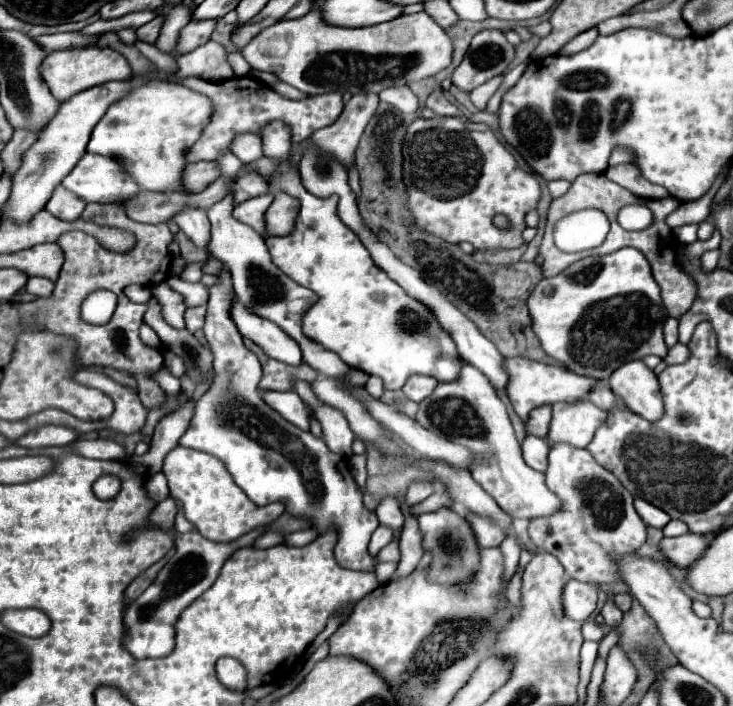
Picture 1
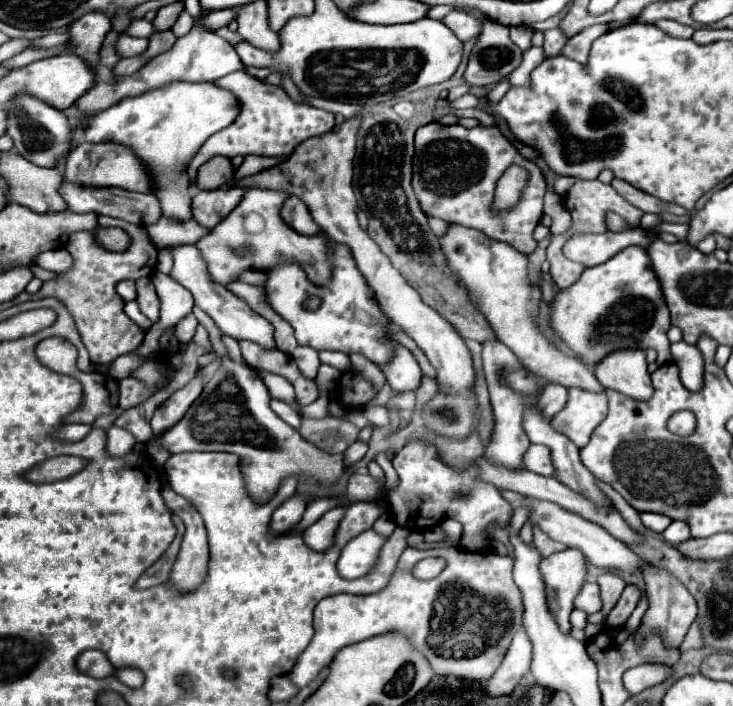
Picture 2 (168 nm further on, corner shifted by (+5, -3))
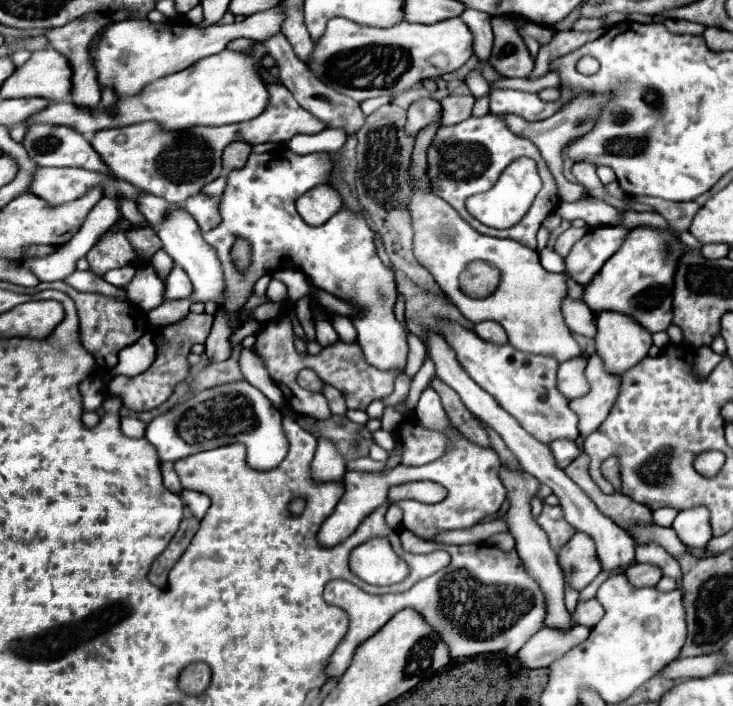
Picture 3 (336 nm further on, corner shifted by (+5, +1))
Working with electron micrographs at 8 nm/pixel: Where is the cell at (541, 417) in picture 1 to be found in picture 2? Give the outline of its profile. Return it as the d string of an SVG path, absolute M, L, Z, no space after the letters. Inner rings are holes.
M546 383L542 389L542 411L546 411L546 415L554 417L558 411L562 411L562 407L568 401L568 387L562 387L558 383Z

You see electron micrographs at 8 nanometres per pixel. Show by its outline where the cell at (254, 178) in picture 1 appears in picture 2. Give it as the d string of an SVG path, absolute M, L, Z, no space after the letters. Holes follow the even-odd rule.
M240 187L194 191L194 197L192 197L194 221L198 221L206 229L214 229L242 201L242 195L244 191Z

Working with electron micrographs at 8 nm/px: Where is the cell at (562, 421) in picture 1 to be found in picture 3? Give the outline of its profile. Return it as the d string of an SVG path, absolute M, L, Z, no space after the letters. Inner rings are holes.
M590 355L588 359L586 379L590 383L590 391L584 397L570 401L570 409L578 415L578 431L582 437L588 437L602 425L616 401L620 387L620 379L606 373L596 355Z

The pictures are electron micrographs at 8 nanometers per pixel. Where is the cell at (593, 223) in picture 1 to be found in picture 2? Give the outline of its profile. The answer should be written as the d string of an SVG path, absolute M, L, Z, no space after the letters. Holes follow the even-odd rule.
M634 229L634 231L622 231L622 233L590 233L590 235L572 235L564 247L564 255L570 261L582 263L584 267L594 267L600 265L604 261L608 261L610 257L614 257L618 251L630 247L630 245L638 245L638 247L646 247L646 233L642 229Z

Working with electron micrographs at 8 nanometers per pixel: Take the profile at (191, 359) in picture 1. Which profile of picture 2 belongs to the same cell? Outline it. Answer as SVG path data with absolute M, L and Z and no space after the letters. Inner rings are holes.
M142 277L136 281L136 303L140 305L140 311L150 319L150 321L158 321L160 315L160 303L158 303L158 295L154 291L154 285L148 277Z

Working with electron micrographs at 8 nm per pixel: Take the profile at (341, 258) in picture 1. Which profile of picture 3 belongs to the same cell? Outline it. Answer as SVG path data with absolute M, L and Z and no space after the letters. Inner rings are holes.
M270 283L266 295L268 295L268 299L274 301L274 303L284 303L284 301L288 299L286 285L284 285L284 283Z

